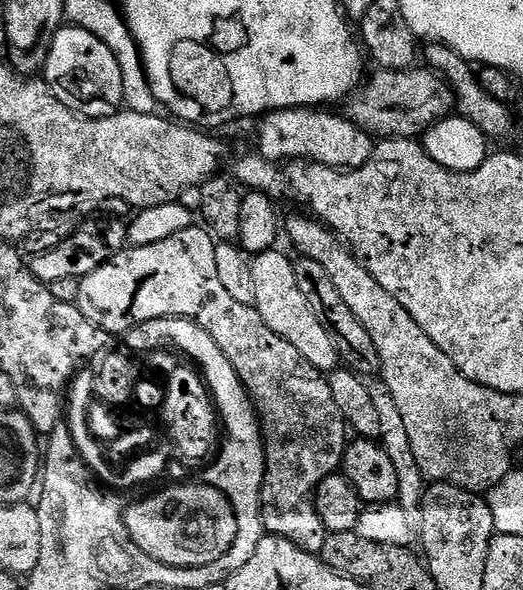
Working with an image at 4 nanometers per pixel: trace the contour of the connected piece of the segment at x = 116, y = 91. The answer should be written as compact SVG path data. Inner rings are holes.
M65 25L55 34L47 58L45 81L61 105L69 105L69 109L85 117L100 119L115 115L125 103L121 65L117 65L117 57L113 57L113 53L109 53L106 45L93 37L93 33L80 27Z

